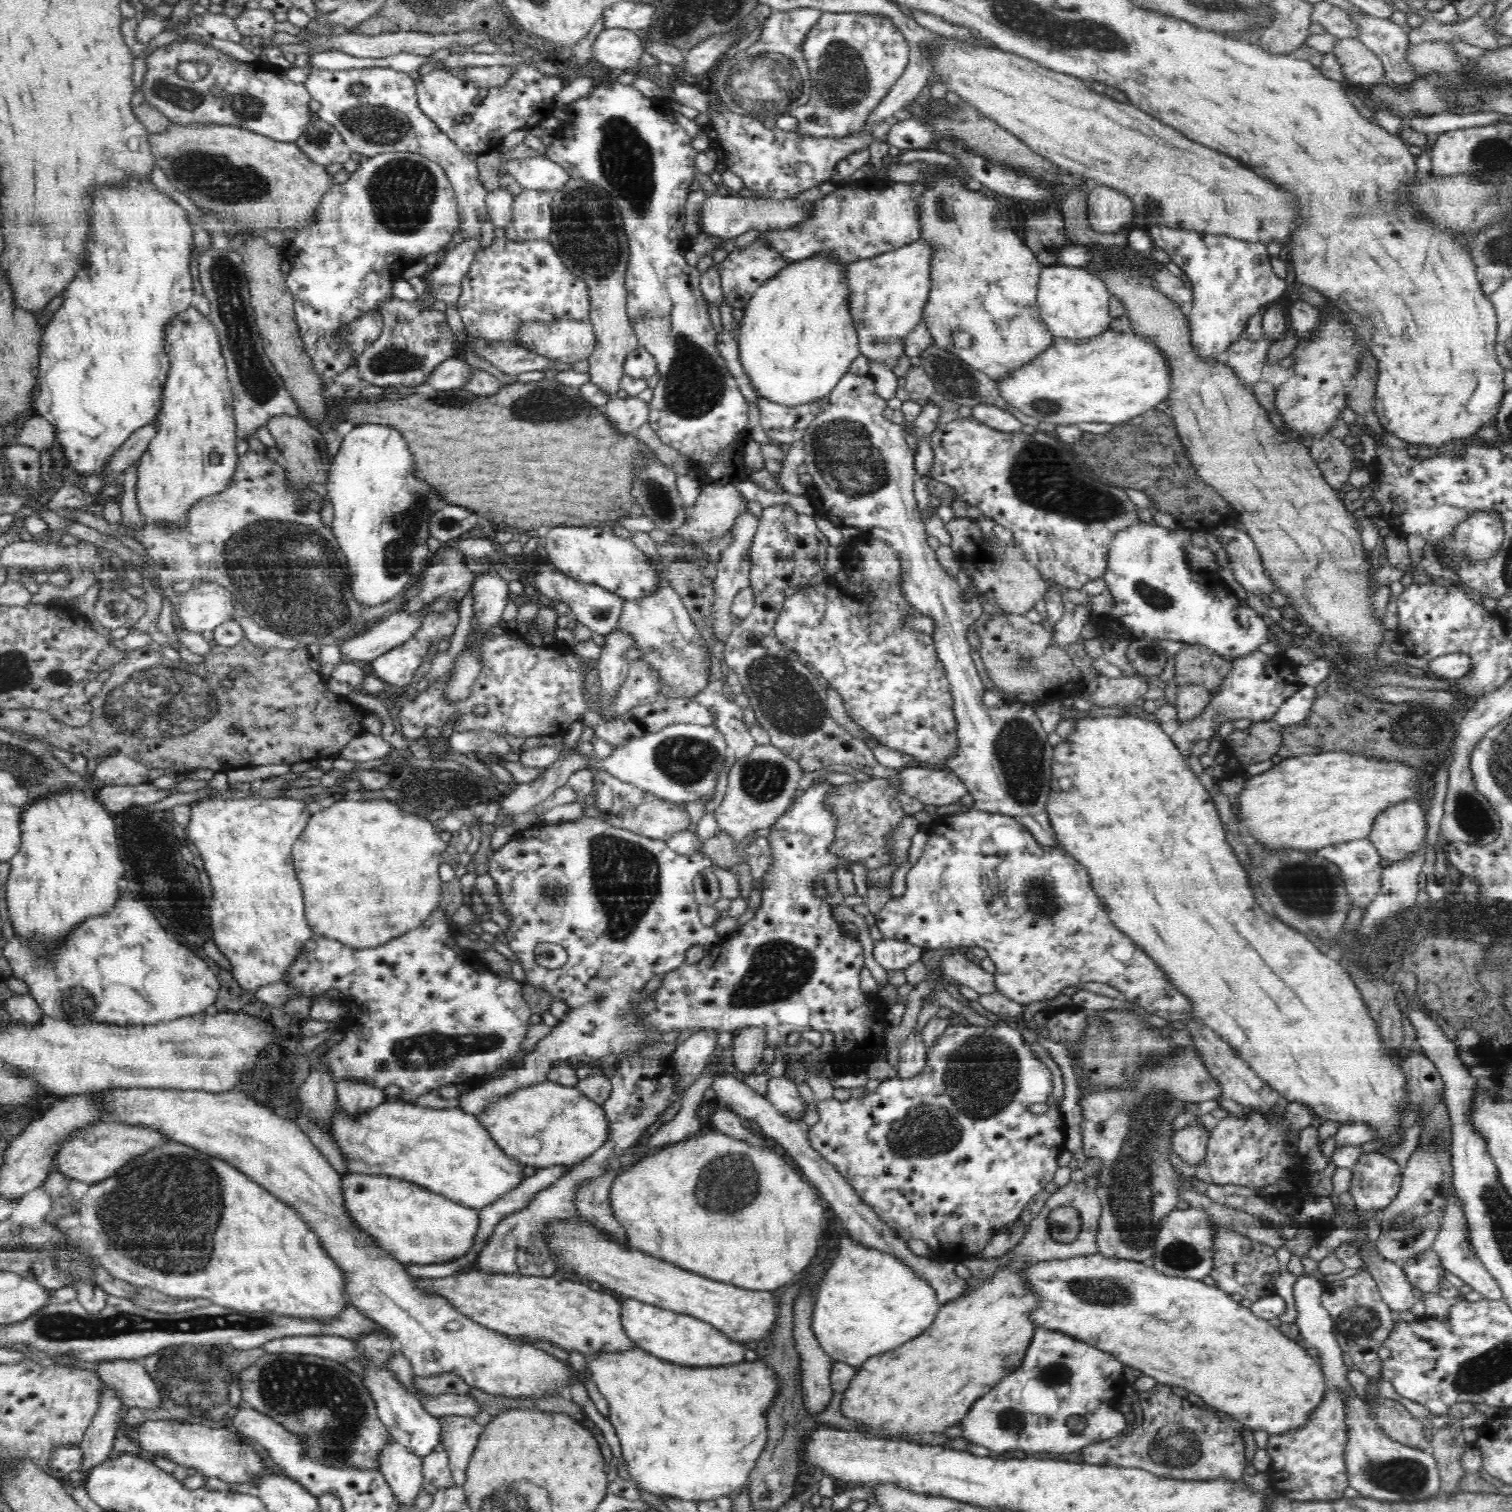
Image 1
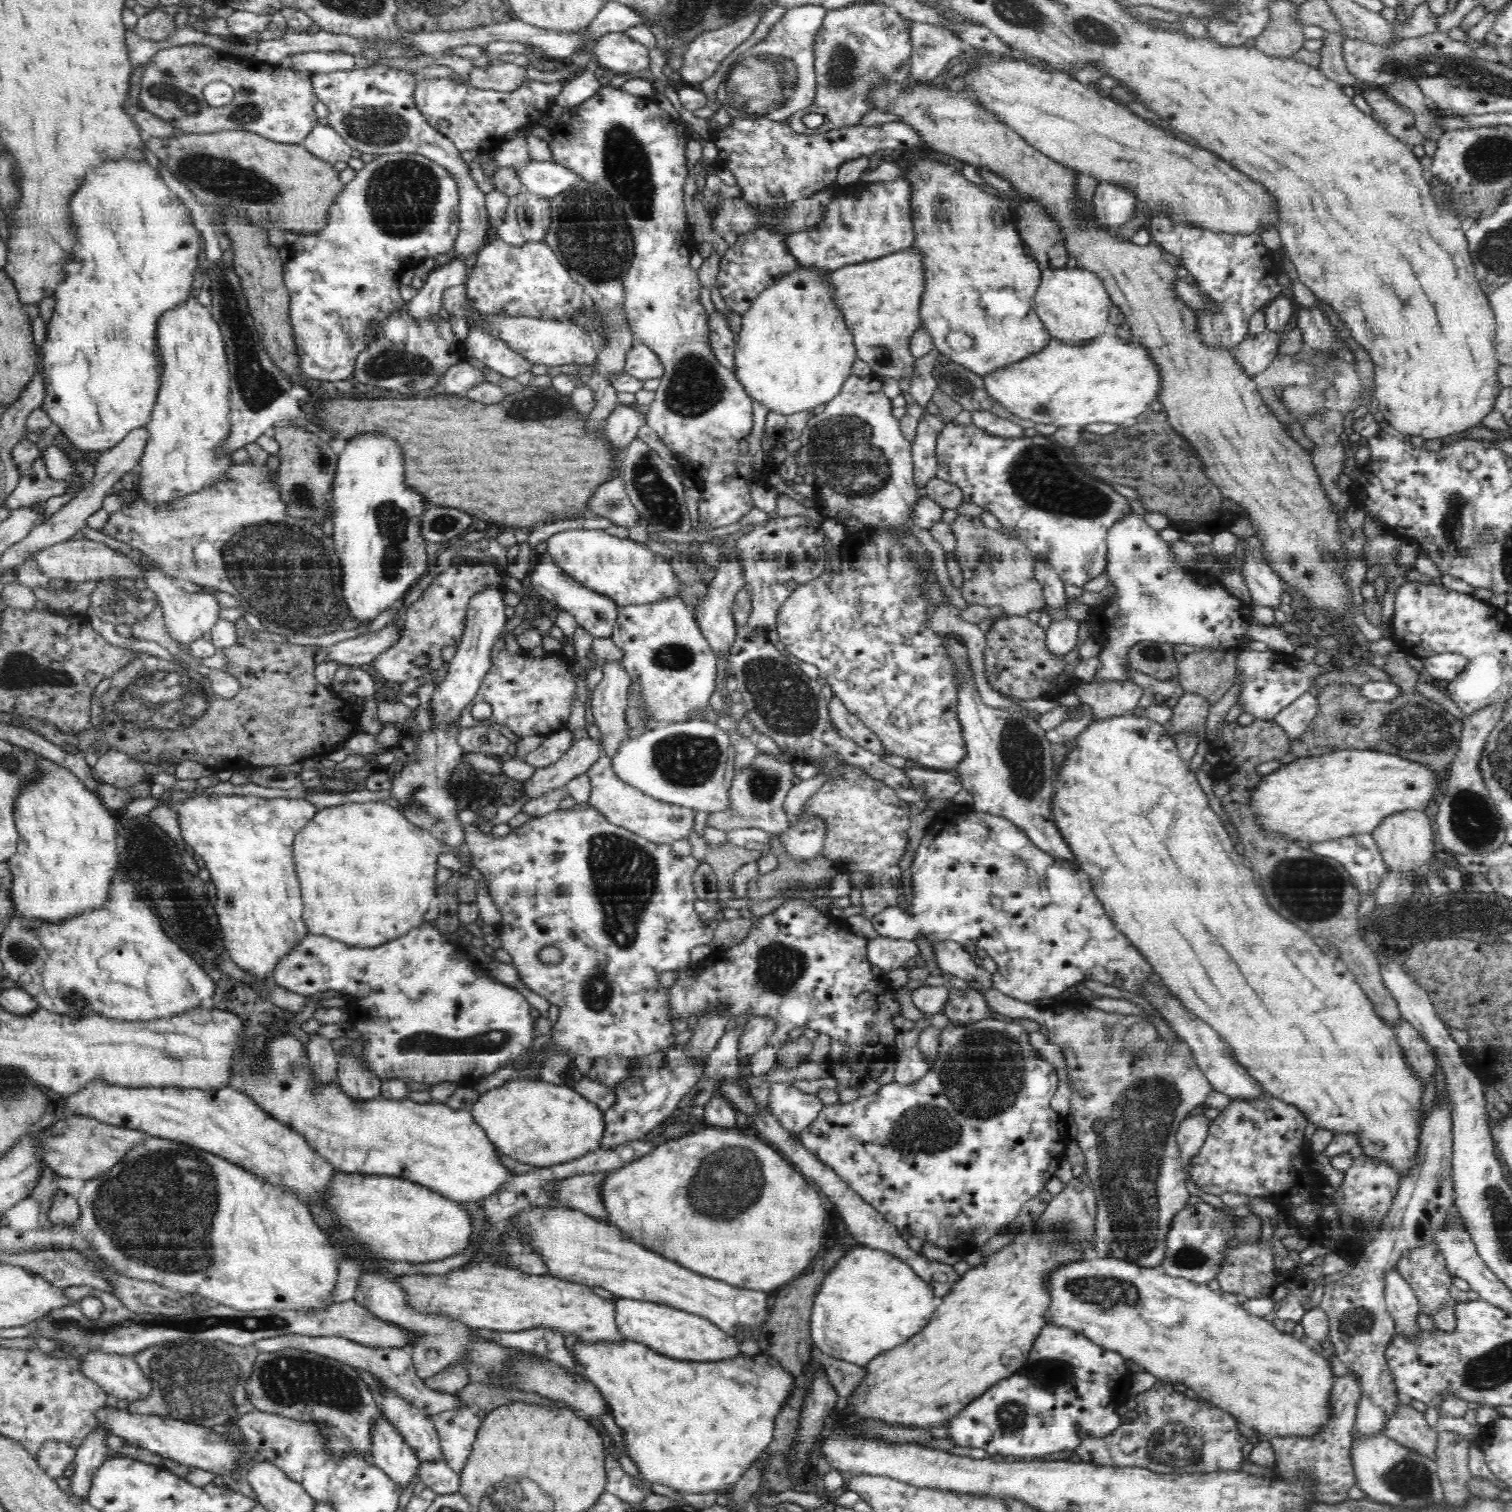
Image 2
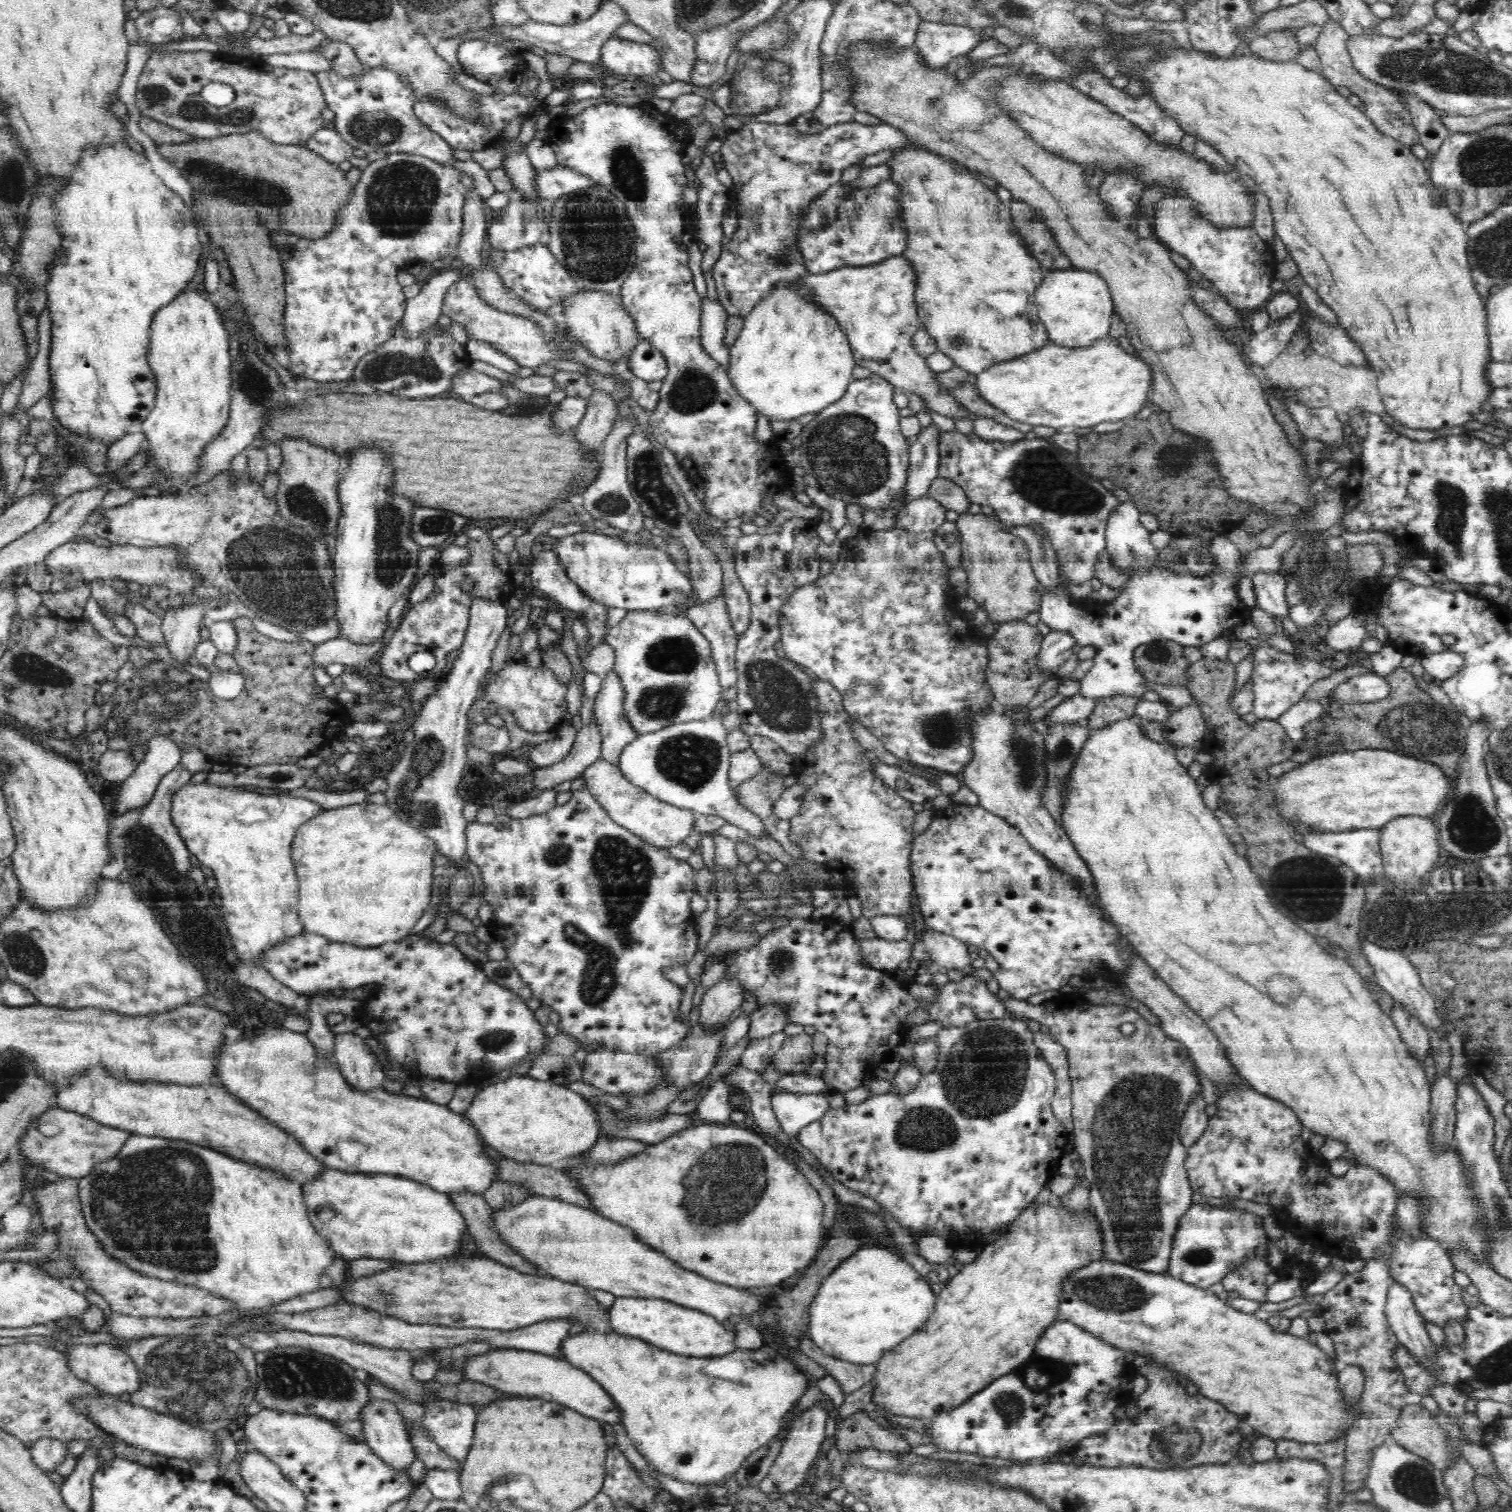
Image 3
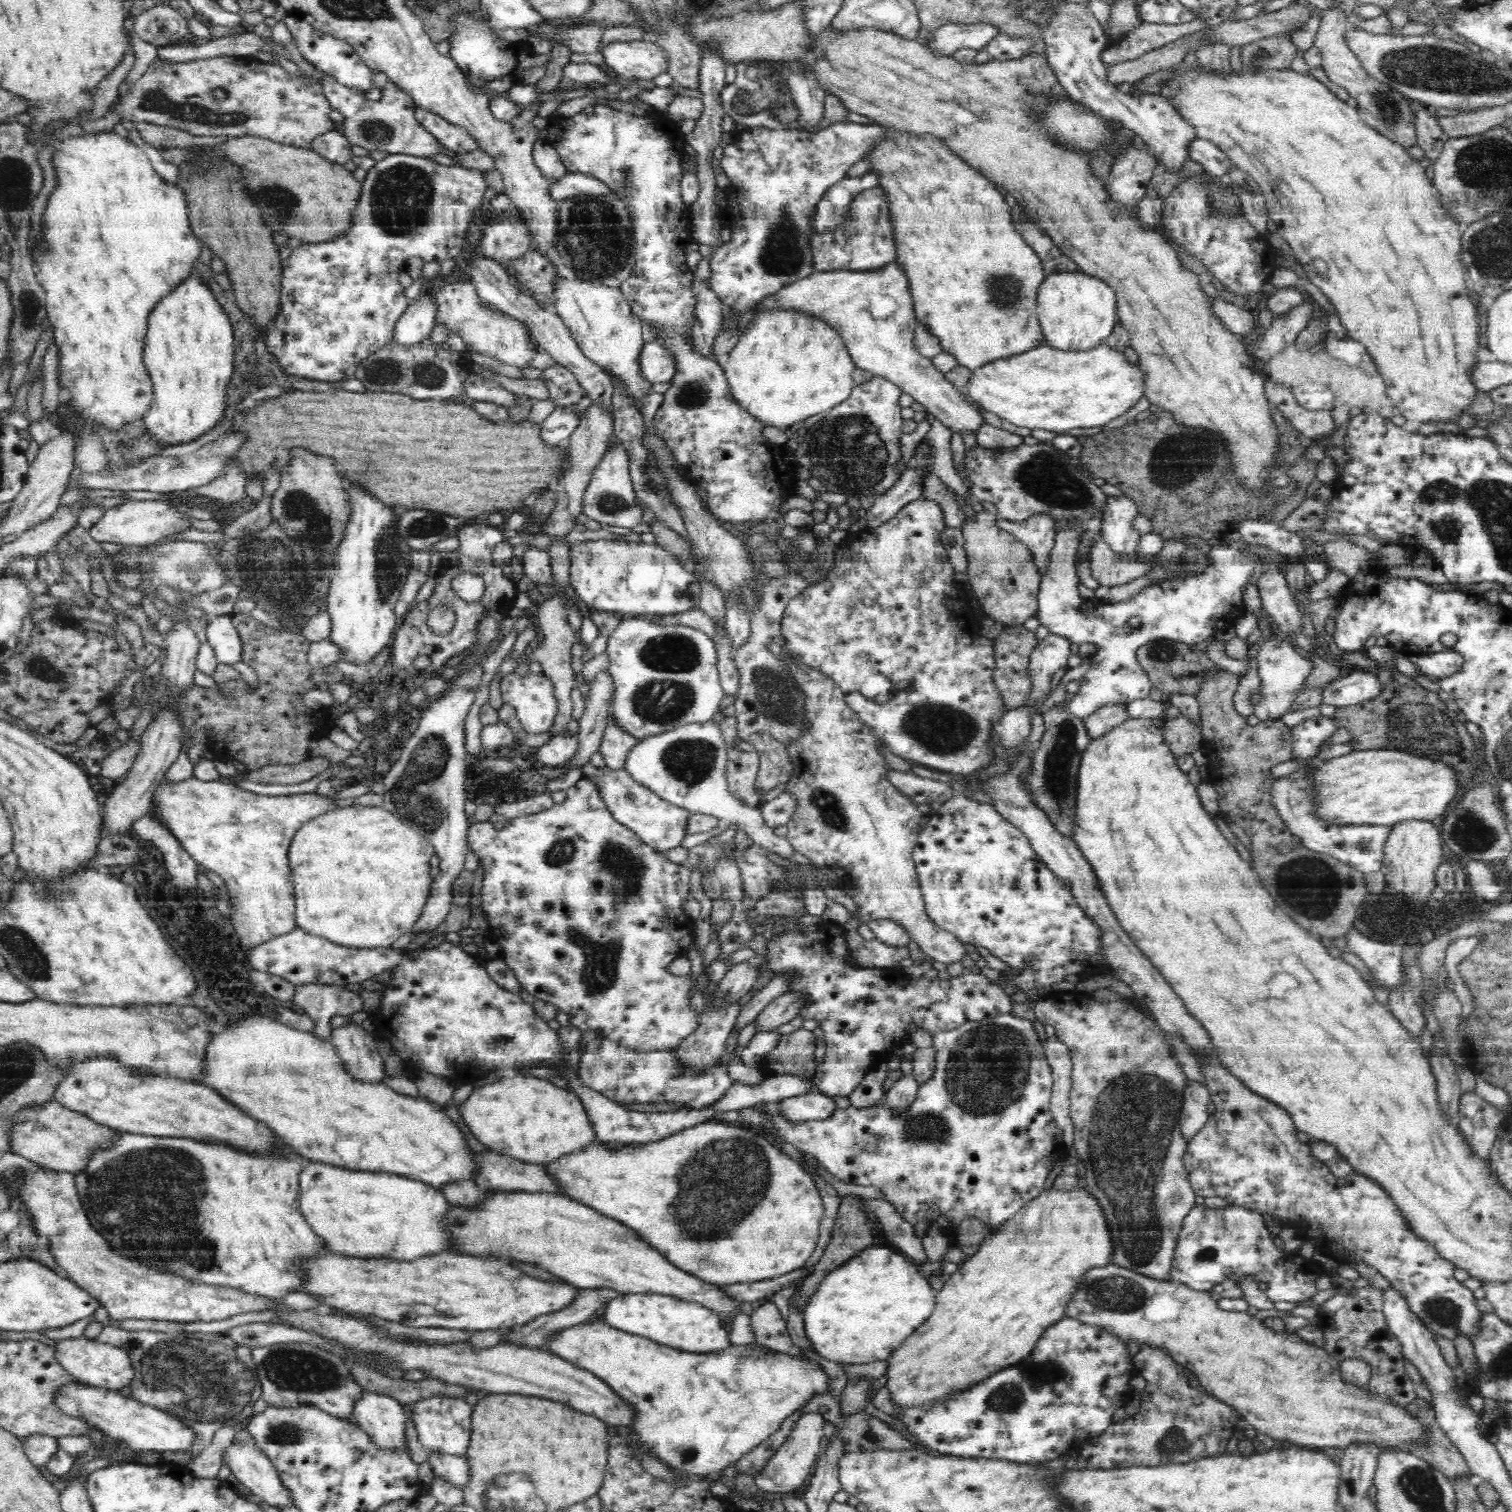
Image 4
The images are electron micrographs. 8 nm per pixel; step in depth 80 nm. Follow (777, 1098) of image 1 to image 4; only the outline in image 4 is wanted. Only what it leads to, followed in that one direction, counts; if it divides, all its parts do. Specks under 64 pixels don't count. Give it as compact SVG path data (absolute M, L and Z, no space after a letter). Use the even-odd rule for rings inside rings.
M819 1090L809 1091L802 1096L793 1096L775 1102L788 1122L806 1122L806 1120L825 1119L836 1112L831 1097Z

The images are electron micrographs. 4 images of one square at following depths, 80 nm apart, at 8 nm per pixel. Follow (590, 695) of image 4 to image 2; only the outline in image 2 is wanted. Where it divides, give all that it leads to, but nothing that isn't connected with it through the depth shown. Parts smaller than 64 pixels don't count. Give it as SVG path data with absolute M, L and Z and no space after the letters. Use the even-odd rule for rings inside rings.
M591 737L574 740L573 745L556 761L547 767L535 769L524 783L524 800L534 800L546 792L565 786L579 774L588 772L603 751Z

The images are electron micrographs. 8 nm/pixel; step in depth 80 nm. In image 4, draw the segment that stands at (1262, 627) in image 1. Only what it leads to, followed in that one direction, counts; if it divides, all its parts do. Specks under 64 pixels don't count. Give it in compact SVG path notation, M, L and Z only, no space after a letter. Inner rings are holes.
M1124 495L1108 498L1103 513L1105 543L1112 550L1135 560L1141 559L1136 550L1143 538L1143 535L1132 527L1132 522L1138 515L1137 505ZM1077 524L1056 528L1054 536L1054 548L1050 552L1050 567L1047 574L1042 578L1040 590L1037 596L1039 609L1037 618L1040 624L1046 626L1050 633L1054 633L1070 639L1078 645L1089 642L1096 645L1096 652L1090 658L1091 667L1080 679L1080 686L1075 696L1065 704L1068 714L1078 718L1086 718L1096 713L1104 705L1128 704L1148 697L1153 688L1149 676L1141 671L1137 661L1137 650L1143 644L1160 638L1170 638L1172 640L1196 645L1204 642L1208 638L1214 637L1218 632L1231 630L1235 622L1246 612L1246 606L1242 601L1242 590L1248 583L1256 584L1262 576L1262 562L1254 553L1246 552L1236 548L1236 544L1227 544L1222 541L1215 541L1207 553L1207 557L1212 558L1212 550L1218 546L1218 576L1208 576L1208 570L1197 576L1188 578L1174 578L1174 580L1163 579L1154 581L1144 587L1138 594L1131 596L1127 601L1120 601L1116 604L1100 603L1102 608L1093 608L1093 602L1086 600L1079 603L1079 598L1075 593L1077 578L1077 554L1078 544L1082 538L1083 530Z

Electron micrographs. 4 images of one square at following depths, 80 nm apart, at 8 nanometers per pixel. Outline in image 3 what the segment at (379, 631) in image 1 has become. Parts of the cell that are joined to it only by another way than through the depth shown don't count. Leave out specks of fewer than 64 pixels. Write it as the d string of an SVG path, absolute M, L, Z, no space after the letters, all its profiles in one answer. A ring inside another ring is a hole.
M335 638L315 645L312 658L315 667L343 664L346 668L349 666L363 668L367 662L370 662L377 655L377 652L380 652L380 648L382 648L382 645L357 648L356 644Z

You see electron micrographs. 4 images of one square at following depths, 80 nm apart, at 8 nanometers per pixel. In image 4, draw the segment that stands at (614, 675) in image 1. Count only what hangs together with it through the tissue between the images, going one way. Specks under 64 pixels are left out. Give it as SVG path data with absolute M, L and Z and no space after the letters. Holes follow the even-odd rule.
M612 708L608 714L606 728L603 732L603 739L599 748L606 766L612 770L624 768L628 751L637 743L636 737L624 732L620 725L613 721Z

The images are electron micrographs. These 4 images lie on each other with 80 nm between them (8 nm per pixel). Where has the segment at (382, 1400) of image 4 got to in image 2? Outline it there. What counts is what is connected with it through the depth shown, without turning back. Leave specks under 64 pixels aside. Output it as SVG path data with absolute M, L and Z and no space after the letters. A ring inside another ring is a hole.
M378 1411L377 1418L373 1420L373 1443L370 1450L375 1466L382 1469L394 1482L399 1482L399 1486L403 1488L406 1488L419 1472L421 1463L414 1449L404 1443L404 1436L400 1435L400 1431L396 1431L392 1423L388 1423L388 1418L382 1411Z

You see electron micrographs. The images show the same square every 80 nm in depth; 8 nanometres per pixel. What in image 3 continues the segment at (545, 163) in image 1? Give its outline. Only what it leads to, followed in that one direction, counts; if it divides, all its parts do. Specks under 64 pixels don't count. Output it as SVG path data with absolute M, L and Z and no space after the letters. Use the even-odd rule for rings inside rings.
M558 166L540 171L536 169L536 171L538 171L538 176L536 176L538 191L545 200L554 201L588 187L600 186L589 176L569 168Z

